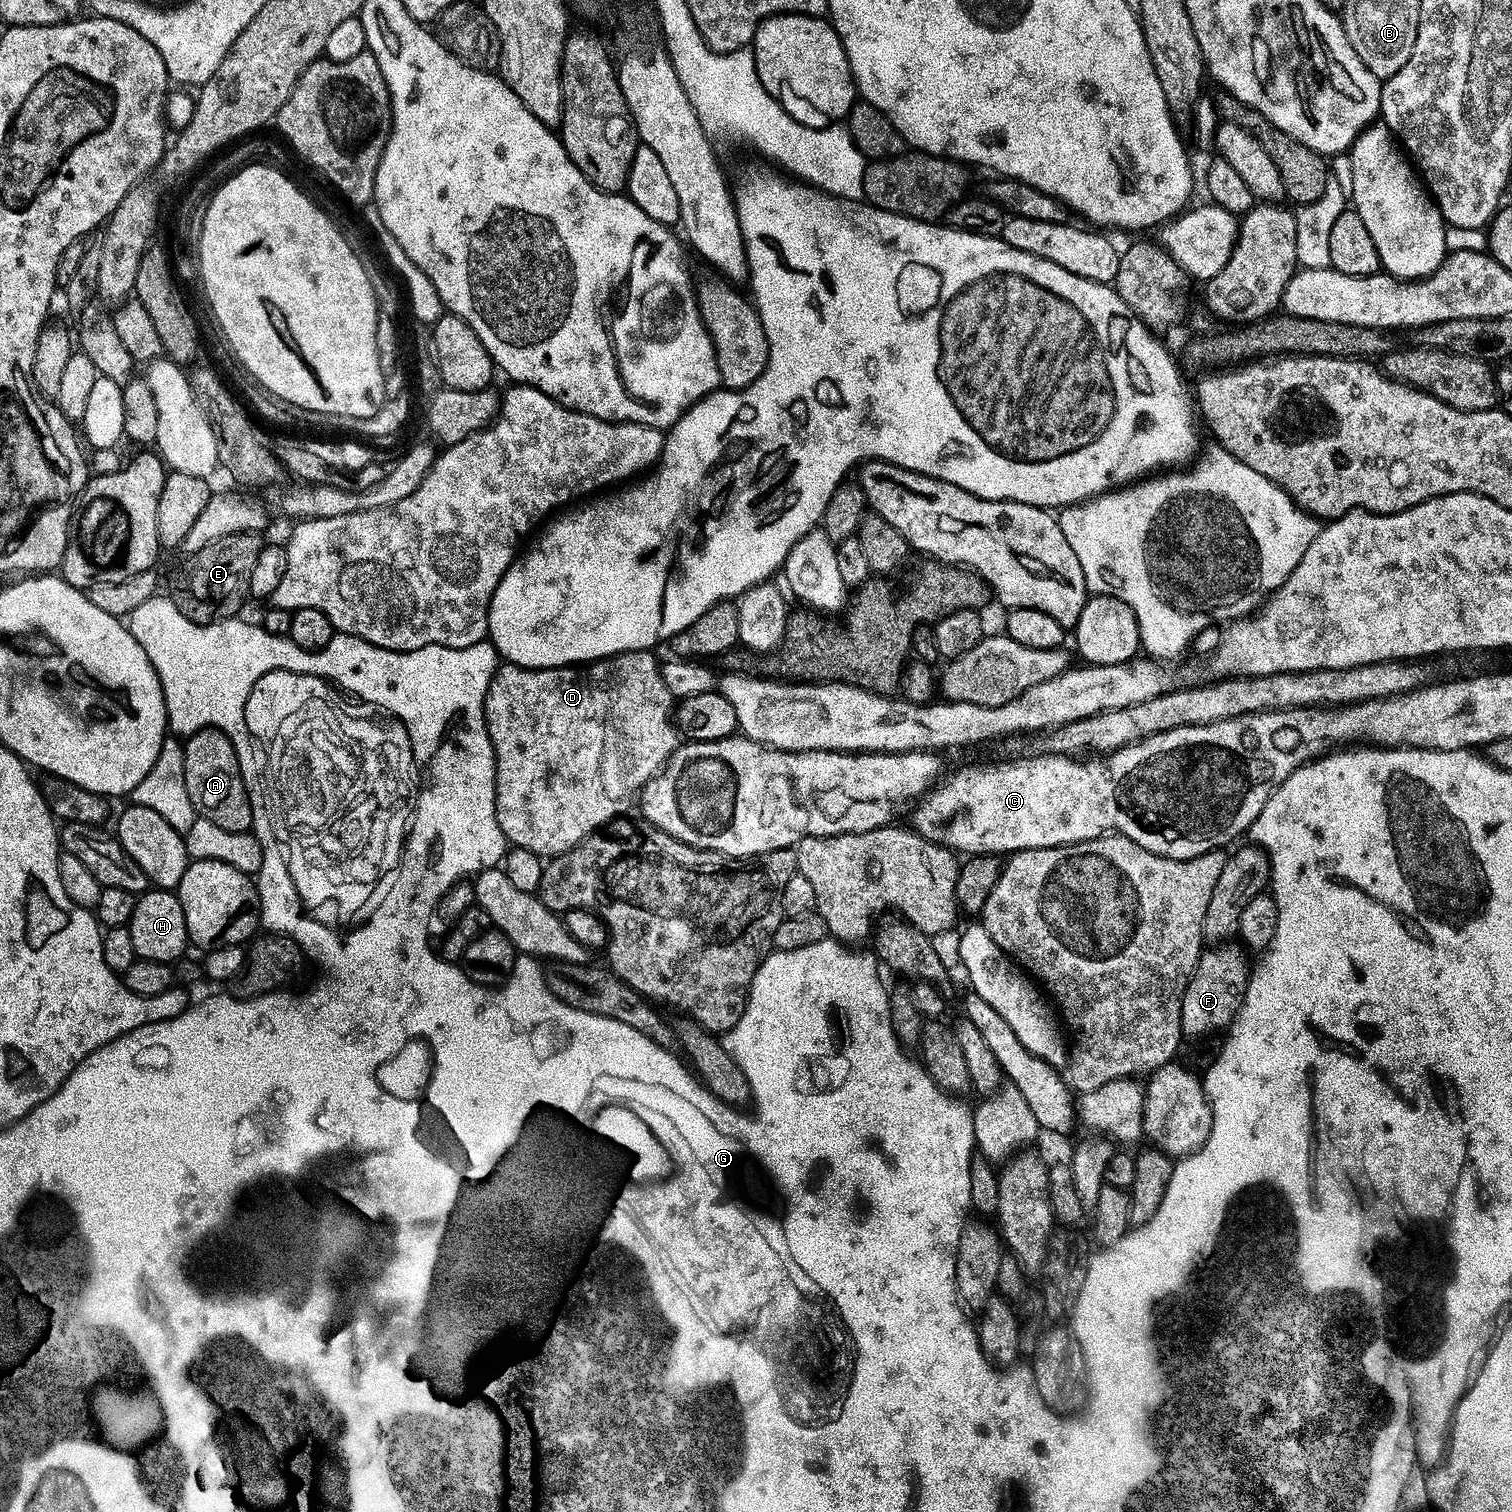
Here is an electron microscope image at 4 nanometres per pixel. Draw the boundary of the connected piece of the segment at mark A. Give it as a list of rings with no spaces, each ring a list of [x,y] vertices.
[[[204,728],[198,734],[187,737],[184,744],[184,761],[186,762],[186,790],[190,790],[190,802],[194,802],[197,817],[214,822],[214,826],[219,826],[221,830],[230,830],[230,834],[252,832],[254,810],[250,806],[250,794],[244,785],[238,754],[230,738],[226,738],[226,734],[222,734],[217,728]]]

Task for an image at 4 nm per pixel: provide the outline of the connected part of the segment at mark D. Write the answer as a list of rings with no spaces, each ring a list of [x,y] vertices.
[[[649,650],[646,652],[627,652],[621,656],[611,656],[608,660],[597,660],[596,663],[587,666],[573,666],[570,668],[519,668],[516,664],[505,663],[503,666],[497,667],[496,676],[492,679],[492,685],[488,691],[488,697],[484,703],[486,710],[486,722],[488,723],[488,733],[492,739],[494,746],[494,754],[496,755],[496,813],[498,814],[498,826],[502,826],[502,834],[509,842],[512,848],[521,848],[522,850],[530,850],[535,856],[541,858],[555,858],[566,854],[570,850],[574,850],[584,840],[589,840],[591,836],[597,835],[601,830],[607,826],[611,820],[619,818],[623,812],[628,812],[632,808],[632,803],[637,803],[638,797],[643,793],[645,786],[650,781],[659,776],[668,764],[669,758],[676,753],[676,749],[682,743],[682,737],[678,731],[677,725],[673,723],[674,720],[674,697],[672,692],[666,686],[664,681],[664,673],[662,671],[661,661],[656,661],[657,653]]]

